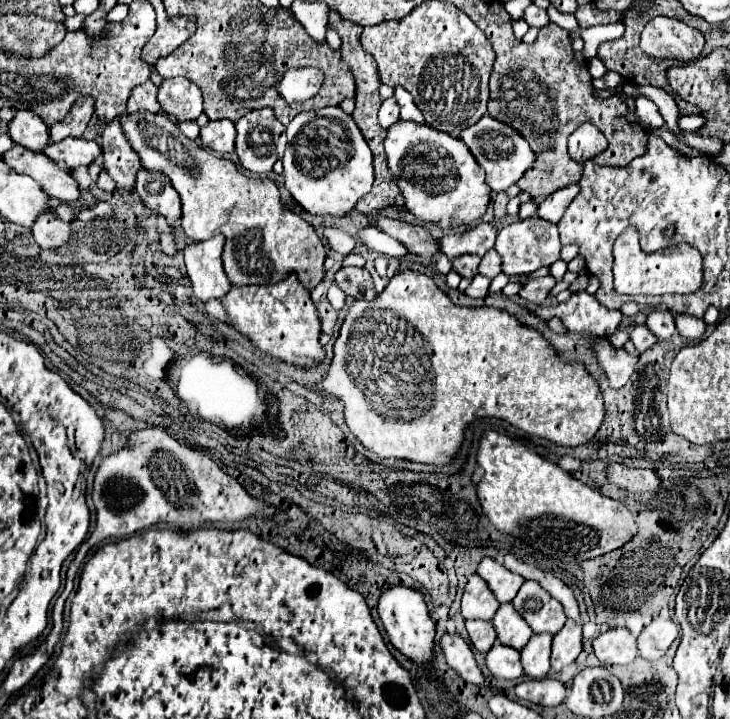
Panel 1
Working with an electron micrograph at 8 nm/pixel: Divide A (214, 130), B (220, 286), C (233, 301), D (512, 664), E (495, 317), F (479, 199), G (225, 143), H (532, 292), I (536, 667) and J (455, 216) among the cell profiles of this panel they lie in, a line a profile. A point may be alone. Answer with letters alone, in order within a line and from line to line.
A G
B
C
D
E
F J
H
I

